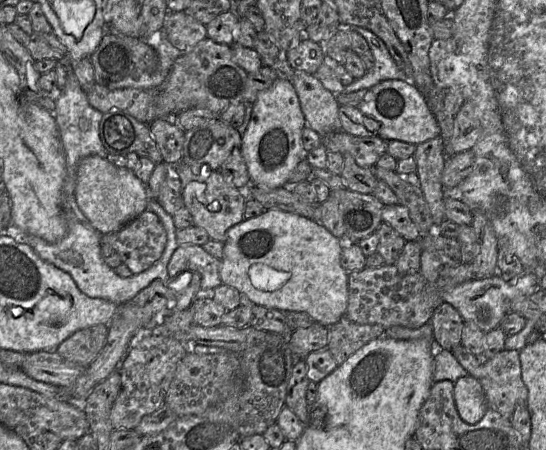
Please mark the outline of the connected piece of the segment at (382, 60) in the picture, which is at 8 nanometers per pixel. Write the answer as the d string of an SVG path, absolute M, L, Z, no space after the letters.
M360 26L350 27L367 41L374 57L374 66L365 75L354 80L345 87L345 93L357 92L361 89L370 89L386 80L407 80L406 74L396 65L385 43L371 31Z

